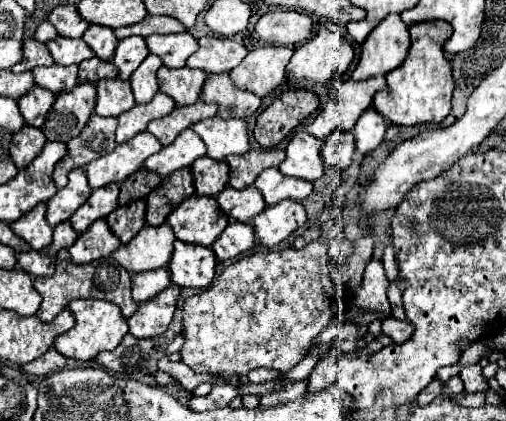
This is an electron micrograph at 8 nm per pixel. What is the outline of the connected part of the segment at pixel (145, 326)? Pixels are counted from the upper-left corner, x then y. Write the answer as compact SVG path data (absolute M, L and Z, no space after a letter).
M169 285L165 291L155 295L155 299L141 303L137 311L131 317L127 317L129 333L137 339L151 339L163 335L175 313L177 297L179 297L179 287Z

